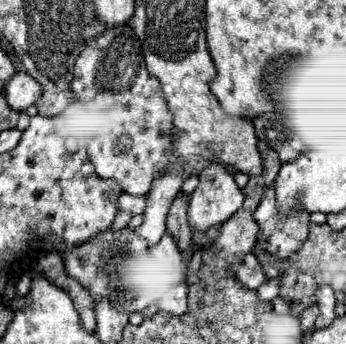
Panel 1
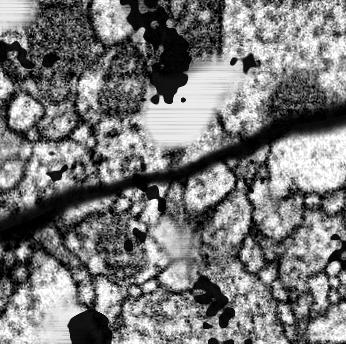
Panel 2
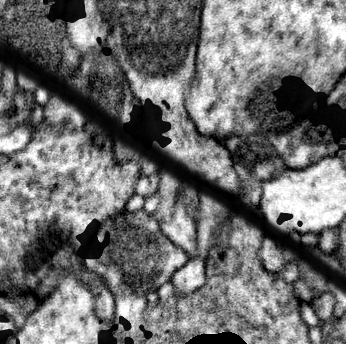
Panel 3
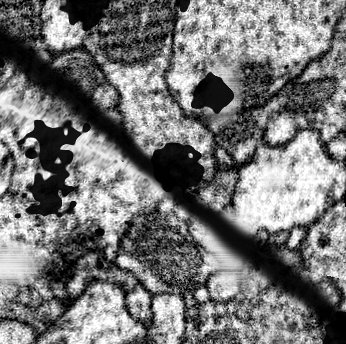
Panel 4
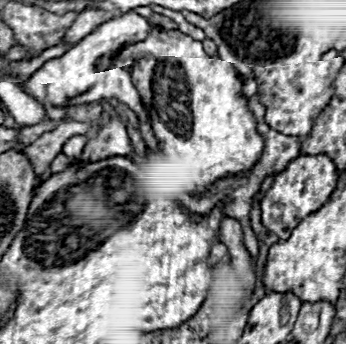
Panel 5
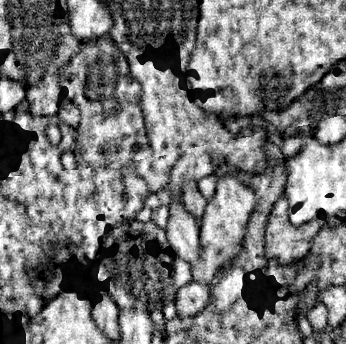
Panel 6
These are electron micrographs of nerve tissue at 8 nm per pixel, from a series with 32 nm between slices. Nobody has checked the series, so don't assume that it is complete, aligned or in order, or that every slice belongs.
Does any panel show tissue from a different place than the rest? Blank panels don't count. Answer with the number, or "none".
5

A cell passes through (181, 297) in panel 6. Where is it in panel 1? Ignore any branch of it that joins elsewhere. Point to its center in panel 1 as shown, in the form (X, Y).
(175, 300)

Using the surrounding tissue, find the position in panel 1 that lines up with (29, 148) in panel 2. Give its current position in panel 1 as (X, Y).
(27, 122)

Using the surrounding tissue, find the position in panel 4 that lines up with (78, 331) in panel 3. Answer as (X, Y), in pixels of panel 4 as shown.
(110, 329)

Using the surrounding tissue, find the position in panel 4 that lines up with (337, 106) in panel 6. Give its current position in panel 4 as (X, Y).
(316, 98)

